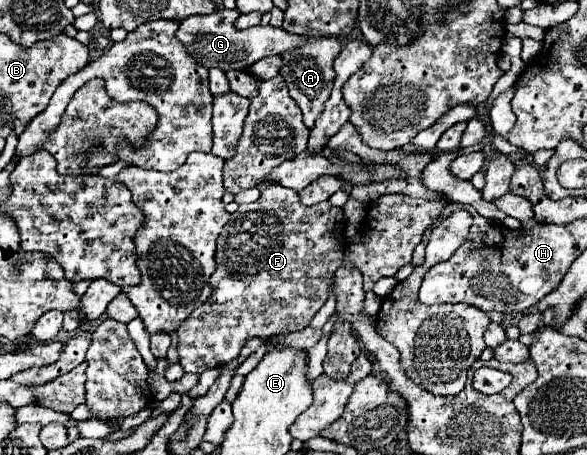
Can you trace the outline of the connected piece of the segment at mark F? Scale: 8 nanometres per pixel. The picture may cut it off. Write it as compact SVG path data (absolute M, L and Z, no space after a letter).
M270 185L260 193L258 201L240 205L238 211L230 215L230 221L224 225L224 231L218 237L218 267L210 279L214 293L210 301L198 307L178 329L178 355L184 371L200 375L204 369L216 367L218 363L224 365L232 361L252 337L268 339L308 327L312 317L326 303L334 271L344 261L344 223L346 219L340 207L327 202L304 207L296 191L280 185Z

